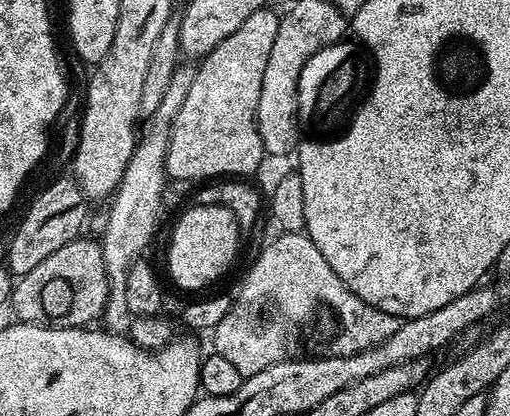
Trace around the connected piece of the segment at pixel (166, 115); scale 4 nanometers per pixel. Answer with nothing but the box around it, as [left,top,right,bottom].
[99,63,197,334]

